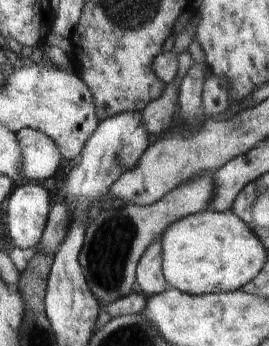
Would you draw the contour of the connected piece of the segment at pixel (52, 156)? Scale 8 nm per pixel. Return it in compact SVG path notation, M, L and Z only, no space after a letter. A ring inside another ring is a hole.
M23 128L16 134L21 148L21 176L30 180L52 178L63 158L54 141L31 128Z

